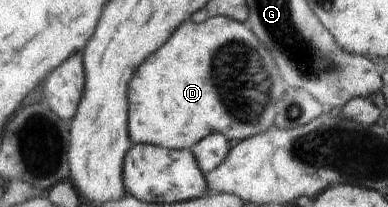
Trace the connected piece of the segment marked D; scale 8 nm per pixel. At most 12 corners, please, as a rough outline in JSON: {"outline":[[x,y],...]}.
{"outline":[[186,21],[134,71],[128,135],[190,150],[275,127],[245,22]]}

